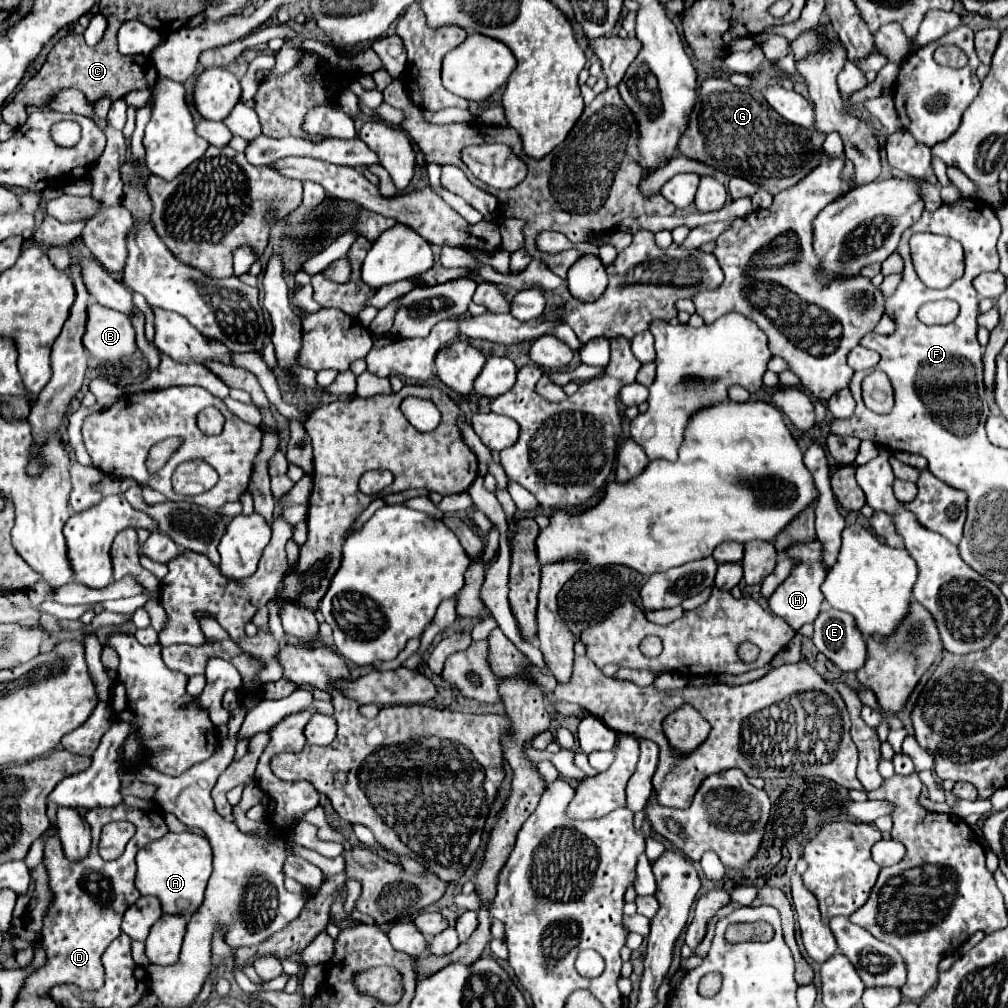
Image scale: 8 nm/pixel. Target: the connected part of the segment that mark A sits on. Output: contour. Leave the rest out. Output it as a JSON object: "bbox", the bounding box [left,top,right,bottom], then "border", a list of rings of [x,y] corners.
{"bbox":[135,830,211,914],"border":[[[189,830],[181,834],[169,832],[137,852],[135,886],[141,894],[157,896],[167,914],[193,914],[203,902],[205,886],[211,876],[211,860],[211,844],[201,834]]]}

